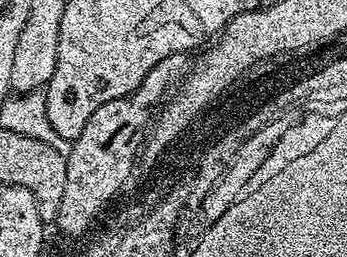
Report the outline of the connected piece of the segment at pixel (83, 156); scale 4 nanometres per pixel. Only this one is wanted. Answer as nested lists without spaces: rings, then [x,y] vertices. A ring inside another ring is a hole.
[[[184,55],[163,57],[150,67],[131,94],[118,95],[115,101],[99,105],[99,109],[95,109],[95,113],[87,117],[83,133],[72,140],[69,148],[73,156],[67,168],[67,181],[63,184],[63,201],[59,201],[62,230],[81,231],[89,223],[89,219],[93,218],[93,212],[97,211],[101,203],[113,194],[121,179],[125,178],[131,160],[131,145],[127,145],[131,133],[145,121],[149,104],[160,98],[161,91],[172,83],[181,70],[184,70]]]

